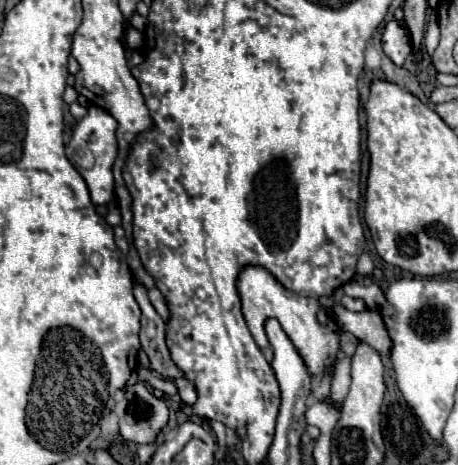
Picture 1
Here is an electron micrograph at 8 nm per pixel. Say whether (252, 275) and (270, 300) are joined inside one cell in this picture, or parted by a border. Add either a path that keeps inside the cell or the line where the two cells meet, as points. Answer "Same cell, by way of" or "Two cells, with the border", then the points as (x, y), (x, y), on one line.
Same cell, by way of (269, 293)

